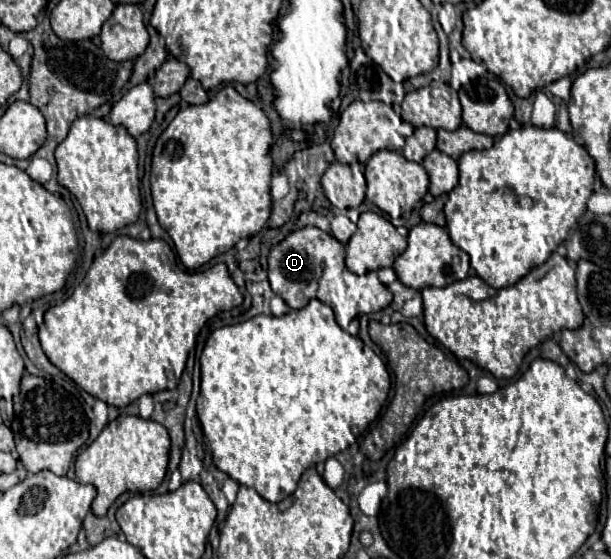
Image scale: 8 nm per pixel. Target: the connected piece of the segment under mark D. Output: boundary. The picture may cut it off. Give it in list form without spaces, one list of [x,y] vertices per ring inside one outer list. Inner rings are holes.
[[[313,226],[290,233],[282,243],[270,249],[268,279],[270,279],[272,291],[280,295],[292,309],[302,309],[304,305],[308,305],[310,297],[317,297],[330,305],[342,329],[346,329],[355,317],[382,311],[392,303],[392,293],[388,291],[386,285],[378,281],[376,271],[366,273],[362,277],[350,273],[345,266],[345,246],[338,243],[332,235]],[[314,283],[316,283],[316,289],[312,289]]]

